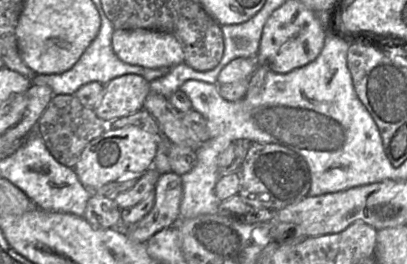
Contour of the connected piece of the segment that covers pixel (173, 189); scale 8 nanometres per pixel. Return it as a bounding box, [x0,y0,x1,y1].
[123,171,183,244]

